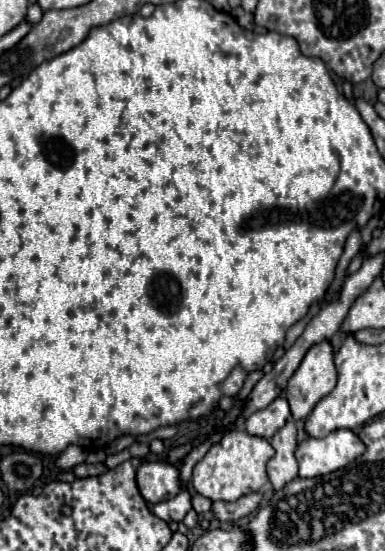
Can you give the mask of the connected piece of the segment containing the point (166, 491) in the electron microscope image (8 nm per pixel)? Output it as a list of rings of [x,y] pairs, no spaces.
[[[144,462],[138,470],[138,488],[148,504],[174,498],[182,490],[180,470],[164,462]]]

